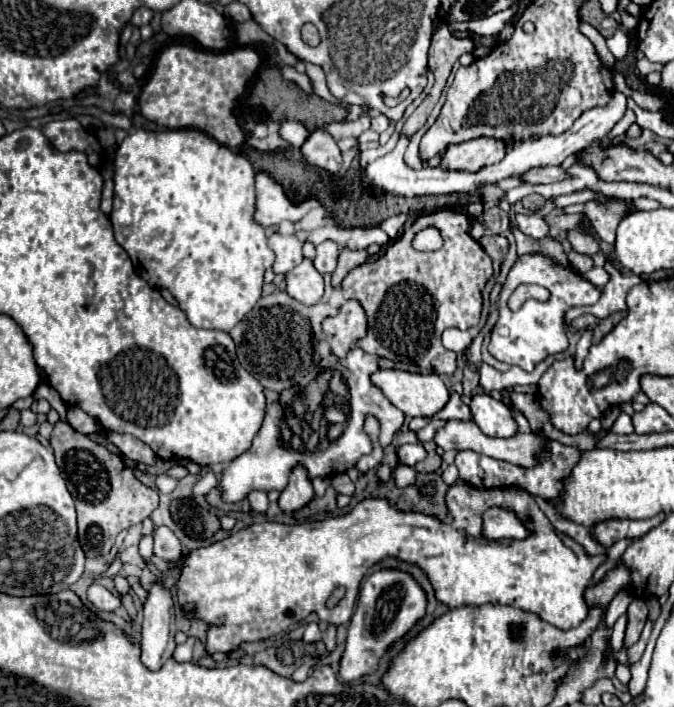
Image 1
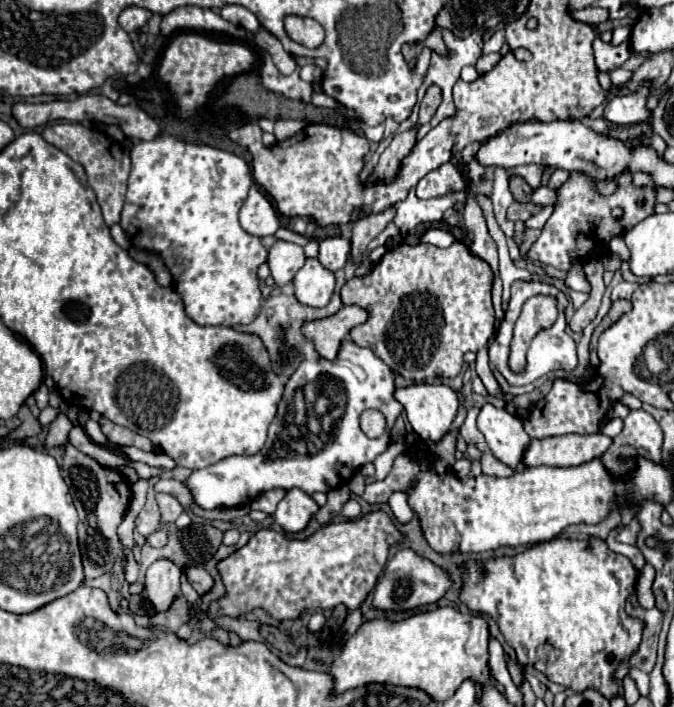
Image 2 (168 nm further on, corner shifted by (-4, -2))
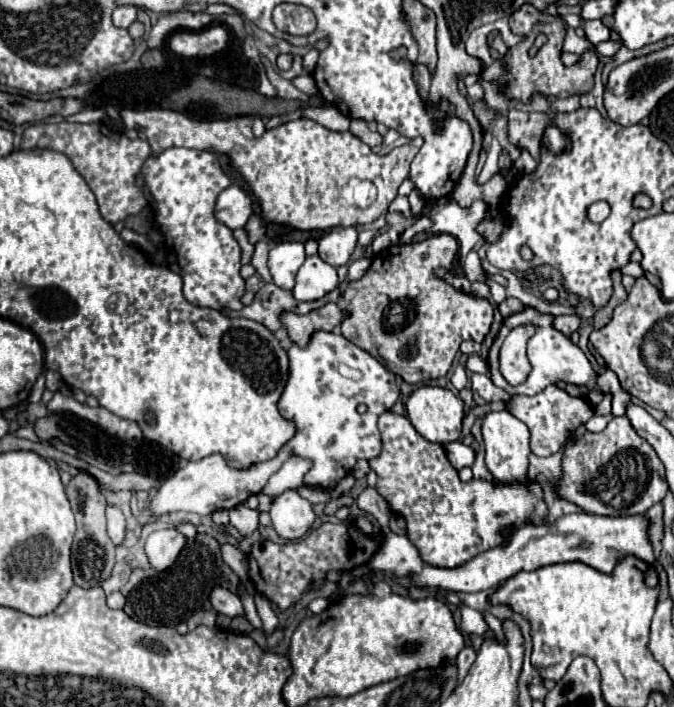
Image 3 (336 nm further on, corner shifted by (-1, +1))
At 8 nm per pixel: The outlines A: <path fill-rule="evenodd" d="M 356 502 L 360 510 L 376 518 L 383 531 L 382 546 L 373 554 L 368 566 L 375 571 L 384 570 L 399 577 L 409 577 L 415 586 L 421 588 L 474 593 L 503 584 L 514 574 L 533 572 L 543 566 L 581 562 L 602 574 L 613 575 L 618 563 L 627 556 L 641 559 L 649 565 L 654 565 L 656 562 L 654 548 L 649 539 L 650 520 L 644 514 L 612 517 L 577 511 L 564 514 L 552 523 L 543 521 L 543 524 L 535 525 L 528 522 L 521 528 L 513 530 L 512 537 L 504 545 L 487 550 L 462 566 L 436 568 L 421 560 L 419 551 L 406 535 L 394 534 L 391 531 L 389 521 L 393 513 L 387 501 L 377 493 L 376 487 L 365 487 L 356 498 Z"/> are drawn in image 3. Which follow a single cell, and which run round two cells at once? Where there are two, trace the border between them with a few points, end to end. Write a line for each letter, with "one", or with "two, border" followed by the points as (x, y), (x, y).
A: one

